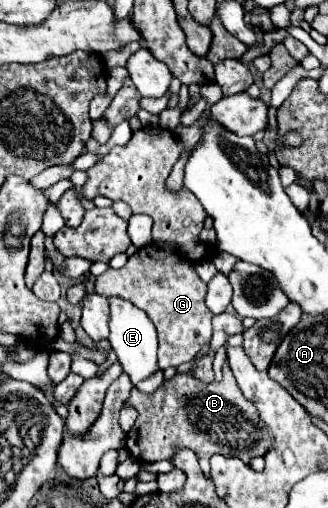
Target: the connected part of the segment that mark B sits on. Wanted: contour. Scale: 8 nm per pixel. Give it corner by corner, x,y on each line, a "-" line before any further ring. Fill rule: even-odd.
222,367
222,381
204,383
194,377
192,371
176,373
170,381
162,383
154,393
142,393
134,389
124,405
138,411
138,419
132,431
126,435
128,453
144,463
156,463
170,459
182,447
188,447
200,459
202,471
208,475
208,461
214,453
240,457
244,463
264,455
272,441
266,435
256,407
242,395
230,367

